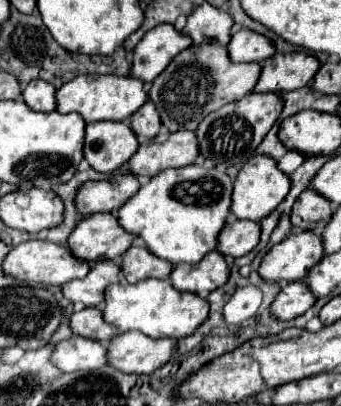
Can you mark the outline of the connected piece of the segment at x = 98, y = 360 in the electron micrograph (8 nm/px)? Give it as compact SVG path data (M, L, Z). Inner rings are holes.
M71 337L55 347L53 363L61 371L91 371L107 365L107 345L85 337Z

